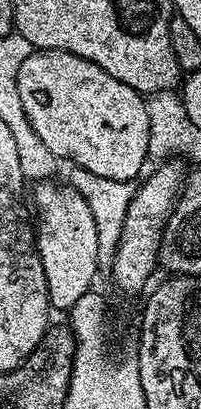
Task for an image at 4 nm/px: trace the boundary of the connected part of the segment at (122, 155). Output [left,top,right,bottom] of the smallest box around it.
[18,49,149,182]

